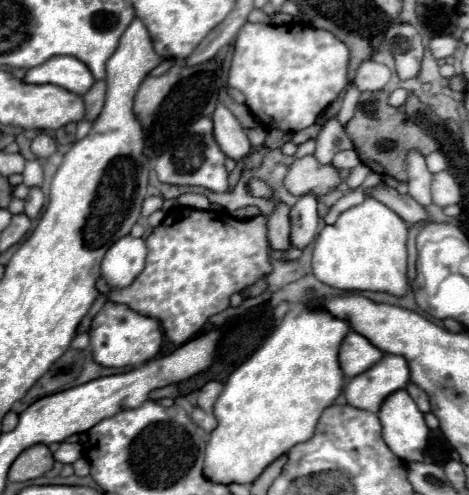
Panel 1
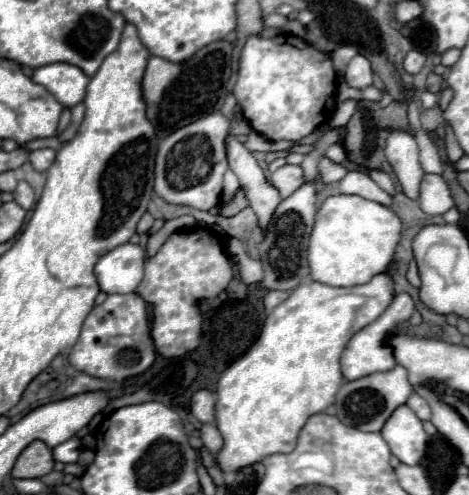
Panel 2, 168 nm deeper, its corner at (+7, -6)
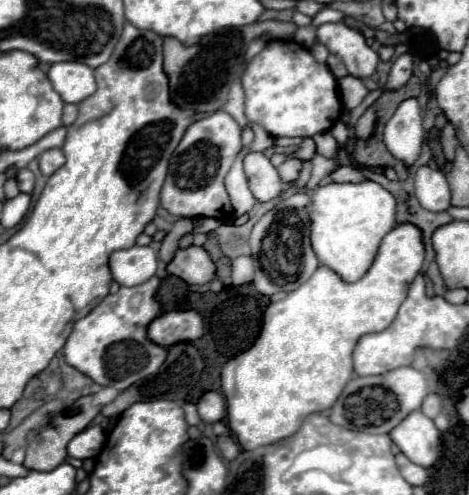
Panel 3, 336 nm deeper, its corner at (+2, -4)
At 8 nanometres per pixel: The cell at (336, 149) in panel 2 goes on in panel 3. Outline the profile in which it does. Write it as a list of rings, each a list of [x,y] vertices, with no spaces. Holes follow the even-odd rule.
[[[338,120],[334,126],[332,126],[332,136],[340,142],[340,146],[346,142],[346,138],[348,138],[348,132],[350,132],[350,128],[348,128],[348,124],[344,122],[344,120]]]

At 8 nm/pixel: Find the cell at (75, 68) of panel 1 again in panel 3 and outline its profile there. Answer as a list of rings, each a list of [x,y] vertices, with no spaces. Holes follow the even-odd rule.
[[[58,62],[48,70],[54,90],[68,104],[78,104],[96,90],[94,70],[82,62]]]

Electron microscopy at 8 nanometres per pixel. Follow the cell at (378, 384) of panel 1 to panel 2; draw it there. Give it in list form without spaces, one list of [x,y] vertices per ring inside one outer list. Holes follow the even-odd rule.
[[[395,366],[387,372],[375,372],[369,376],[363,376],[353,382],[345,382],[337,392],[337,416],[343,424],[355,426],[363,432],[379,432],[385,424],[385,420],[391,416],[391,412],[405,404],[405,400],[413,394],[413,388],[407,380],[407,370],[403,366]]]

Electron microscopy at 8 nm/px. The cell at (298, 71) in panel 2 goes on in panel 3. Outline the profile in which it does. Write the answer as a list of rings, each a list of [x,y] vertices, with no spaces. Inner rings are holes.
[[[272,40],[252,58],[244,76],[242,88],[246,98],[246,118],[250,124],[260,124],[274,138],[280,136],[314,136],[330,130],[340,118],[338,82],[328,66],[318,64],[314,56],[296,42]]]

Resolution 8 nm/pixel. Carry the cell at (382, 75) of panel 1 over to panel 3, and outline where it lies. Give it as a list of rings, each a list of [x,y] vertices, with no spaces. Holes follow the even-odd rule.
[[[342,22],[322,24],[318,28],[318,42],[324,44],[332,54],[336,54],[352,76],[366,78],[376,72],[380,58],[366,44],[366,38],[362,36],[362,32]]]

